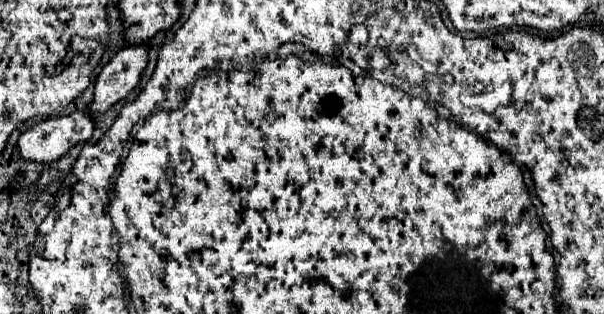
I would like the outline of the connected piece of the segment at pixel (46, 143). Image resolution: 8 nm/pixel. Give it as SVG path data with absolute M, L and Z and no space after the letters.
M74 111L64 117L52 117L42 121L34 129L22 133L18 141L18 153L24 159L52 163L66 155L76 143L86 143L94 133L94 121L82 111Z

